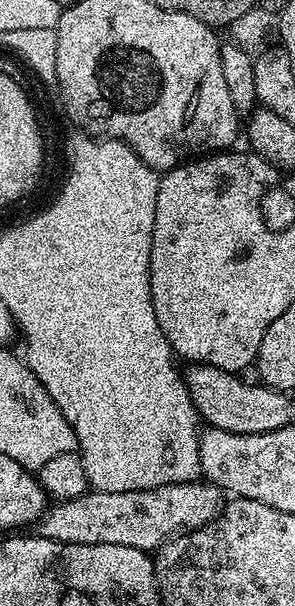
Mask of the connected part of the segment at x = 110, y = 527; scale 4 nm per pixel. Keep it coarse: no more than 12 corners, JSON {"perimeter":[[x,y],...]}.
{"perimeter":[[207,482],[89,490],[45,507],[37,536],[151,553],[209,524]]}

